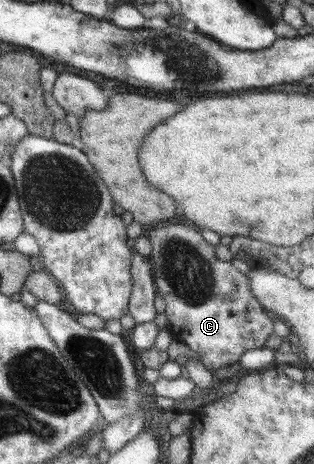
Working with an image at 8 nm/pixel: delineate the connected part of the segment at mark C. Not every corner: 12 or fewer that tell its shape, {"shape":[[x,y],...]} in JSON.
{"shape":[[175,220],[148,232],[172,338],[210,372],[265,347],[248,277]]}

